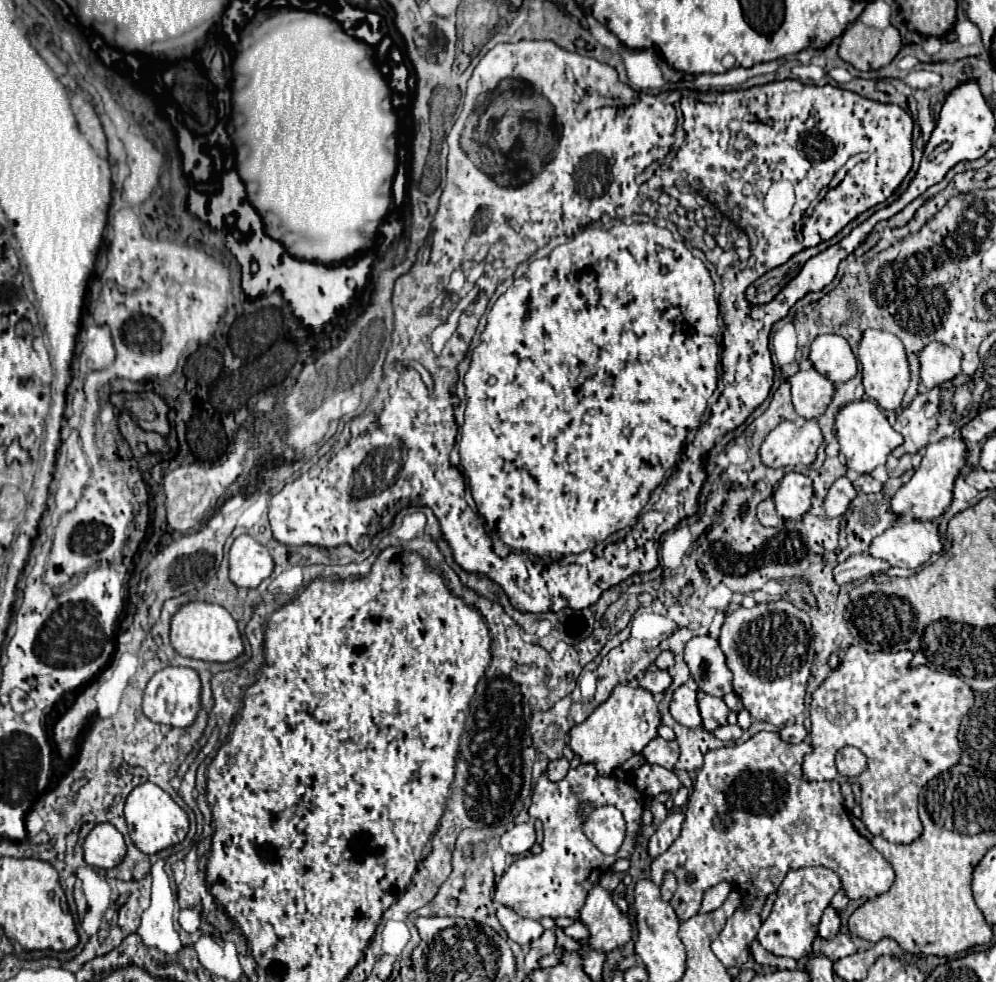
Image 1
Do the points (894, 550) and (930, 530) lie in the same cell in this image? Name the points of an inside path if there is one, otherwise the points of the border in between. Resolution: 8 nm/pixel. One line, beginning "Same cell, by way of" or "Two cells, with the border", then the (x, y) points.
Same cell, by way of (912, 544)

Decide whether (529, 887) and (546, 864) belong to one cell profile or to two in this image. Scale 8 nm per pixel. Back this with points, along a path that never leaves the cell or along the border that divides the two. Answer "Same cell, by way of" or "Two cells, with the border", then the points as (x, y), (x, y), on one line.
Same cell, by way of (544, 875)

